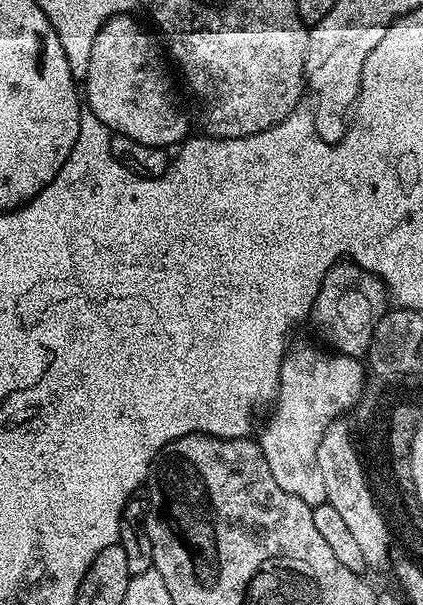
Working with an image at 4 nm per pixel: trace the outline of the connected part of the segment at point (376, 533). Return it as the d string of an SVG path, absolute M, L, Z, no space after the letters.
M339 421L324 429L324 437L320 439L320 449L316 451L316 461L320 465L320 473L324 476L324 493L326 502L340 513L341 519L348 524L352 538L360 544L364 552L367 568L382 567L390 555L392 532L387 526L386 516L378 505L378 500L371 490L370 481L365 479L365 470L358 468L354 452L350 450L346 440L346 428Z

